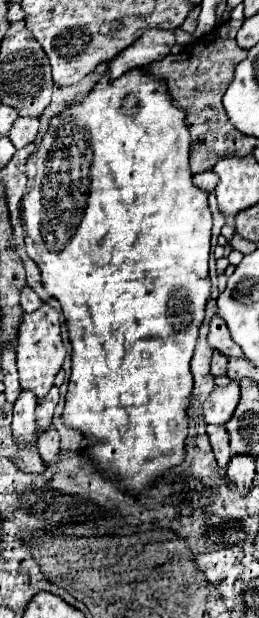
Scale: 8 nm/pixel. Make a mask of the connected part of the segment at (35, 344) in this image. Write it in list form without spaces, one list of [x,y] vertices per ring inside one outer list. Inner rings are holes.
[[[46,302],[38,310],[24,314],[24,320],[20,322],[20,336],[16,336],[16,342],[16,366],[20,374],[20,386],[34,390],[38,400],[42,400],[52,388],[54,376],[66,356],[66,348],[60,338],[60,314]]]

